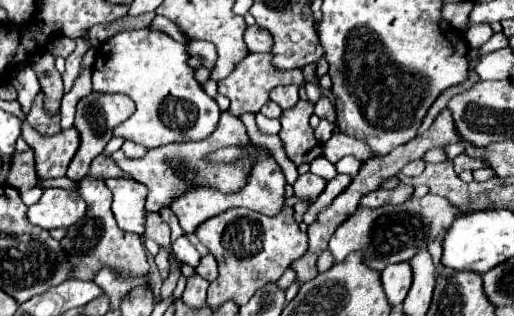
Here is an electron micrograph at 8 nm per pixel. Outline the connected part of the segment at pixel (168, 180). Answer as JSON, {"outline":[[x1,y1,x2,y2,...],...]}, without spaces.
{"outline":[[223,111,221,113,221,119,217,123,217,129,213,131,211,137,203,139,203,141,197,141,197,143,171,143,171,145,165,145,165,147,159,147,159,149,151,149,143,159,129,159,123,155,123,151,115,151,113,153,113,159,115,163,127,173,131,175,135,181,143,183,147,187,147,203,145,203,145,209,147,211,159,211,163,205,169,205,175,197,179,197,183,191,187,191,189,187,195,187,195,185,209,185,209,187,217,187,221,191,237,191,245,185,245,177,247,177,247,171,249,171,249,161,243,159,235,165,211,165,211,163,205,163,205,155,219,149,219,147,225,147,225,145,247,145,247,131,245,131,245,125,235,117,231,115,229,111]]}

